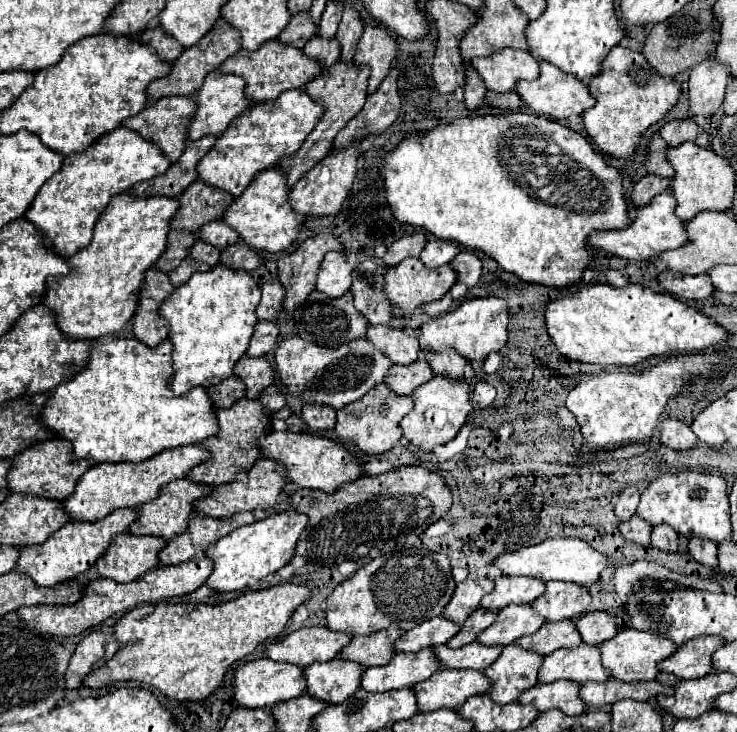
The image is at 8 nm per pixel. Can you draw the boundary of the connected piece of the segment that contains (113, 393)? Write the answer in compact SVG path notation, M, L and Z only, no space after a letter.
M97 339L93 343L91 359L85 371L81 371L73 381L57 385L49 391L51 399L43 409L43 423L59 437L73 443L73 453L79 459L109 461L109 463L141 463L165 449L175 449L181 445L201 443L203 439L219 431L215 419L215 407L205 387L195 387L187 395L173 395L171 391L171 341L165 339L157 347L147 347L139 339Z

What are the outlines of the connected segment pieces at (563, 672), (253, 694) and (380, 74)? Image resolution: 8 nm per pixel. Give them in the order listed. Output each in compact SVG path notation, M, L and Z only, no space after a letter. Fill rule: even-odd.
M581 643L579 647L559 649L545 657L539 669L539 683L553 683L557 679L569 679L577 683L603 683L611 679L611 671L603 669L597 645Z
M259 659L259 661L245 663L235 671L235 701L241 707L251 707L251 709L253 707L273 707L277 703L299 697L301 693L305 693L305 689L307 689L307 683L305 683L303 669L291 663Z
M367 25L353 61L357 65L367 65L367 63L371 65L369 93L373 93L379 87L383 77L389 73L395 57L397 57L395 37L381 25L375 25L375 27Z

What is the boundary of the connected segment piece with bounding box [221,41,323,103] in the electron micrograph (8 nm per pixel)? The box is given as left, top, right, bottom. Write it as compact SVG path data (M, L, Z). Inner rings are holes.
M269 41L265 43L259 51L239 51L237 55L229 57L223 65L221 71L225 73L233 73L239 75L247 81L247 97L253 101L269 101L269 99L277 99L279 93L289 91L289 89L305 89L305 85L309 81L313 81L315 77L321 75L323 65L311 57L307 57L301 49L295 49L291 45L285 45L281 41Z

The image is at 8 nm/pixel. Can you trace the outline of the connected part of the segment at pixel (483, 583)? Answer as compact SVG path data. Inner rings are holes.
M479 577L479 579L465 579L457 585L455 595L451 597L447 609L445 609L445 617L451 619L457 625L463 625L465 619L477 611L481 607L481 599L483 595L491 593L495 587L495 583L487 577Z

